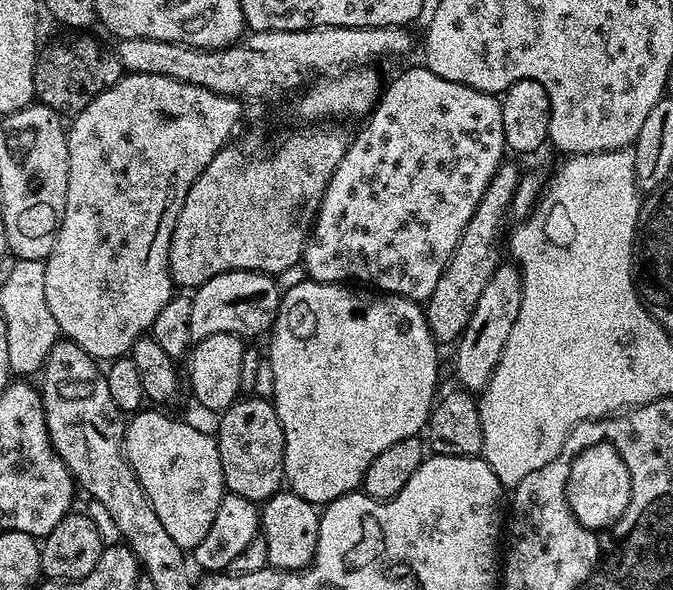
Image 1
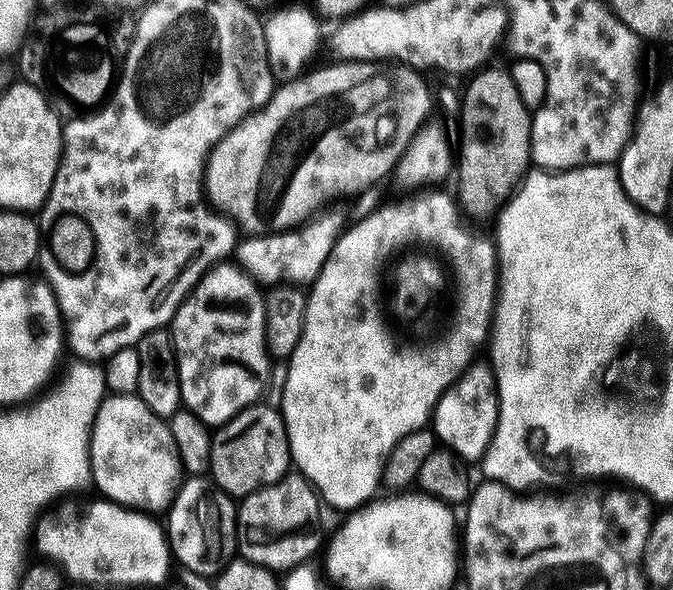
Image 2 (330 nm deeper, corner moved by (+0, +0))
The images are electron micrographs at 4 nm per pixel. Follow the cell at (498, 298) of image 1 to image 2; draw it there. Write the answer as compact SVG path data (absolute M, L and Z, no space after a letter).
M473 363L451 387L445 389L430 421L437 441L461 461L483 461L500 420L500 398L496 394L496 377L487 363Z

